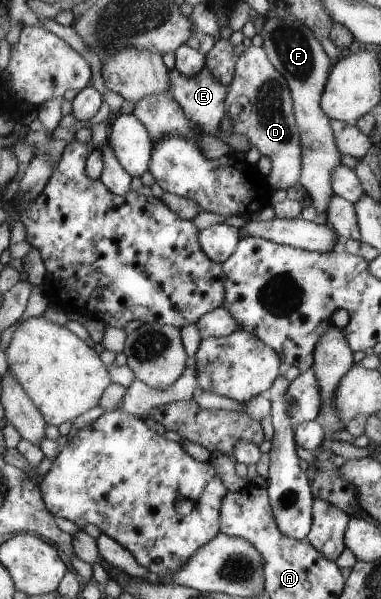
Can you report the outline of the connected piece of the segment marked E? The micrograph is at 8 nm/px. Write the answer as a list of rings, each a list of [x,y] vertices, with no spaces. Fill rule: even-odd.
[[[204,66],[204,69],[200,73],[193,76],[186,77],[182,73],[174,68],[170,70],[170,89],[172,89],[171,97],[175,103],[184,111],[184,114],[190,122],[196,123],[200,129],[201,134],[208,135],[208,137],[216,137],[218,135],[218,129],[220,129],[220,121],[224,119],[224,115],[227,115],[226,109],[224,109],[224,97],[226,96],[226,87],[210,73],[210,69]]]

